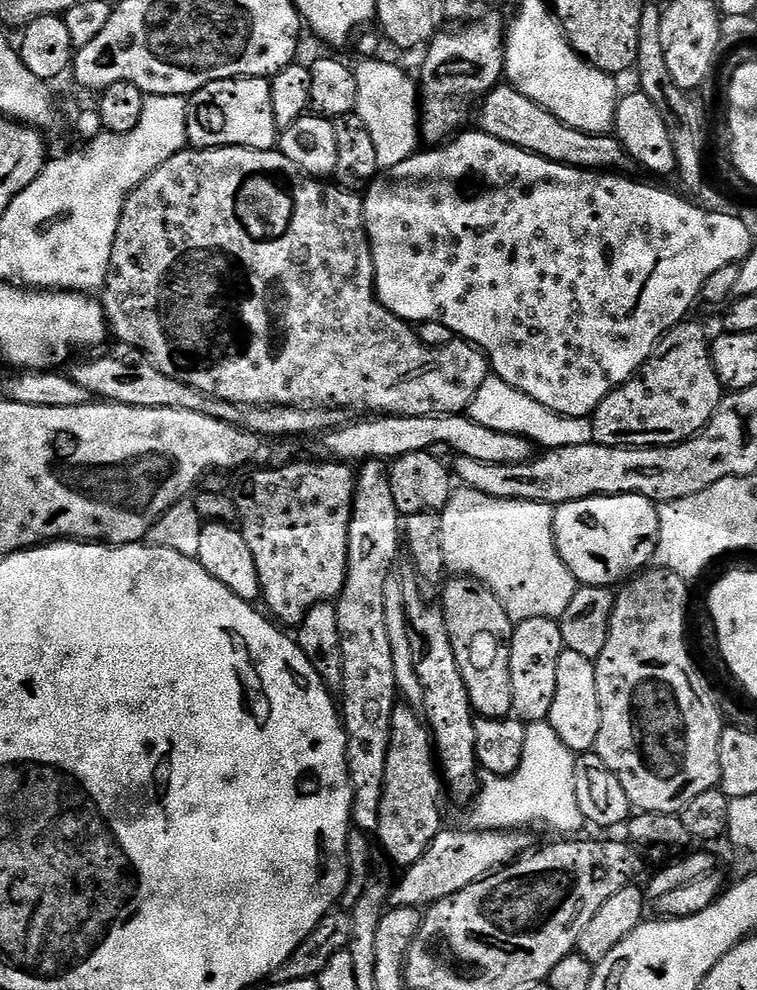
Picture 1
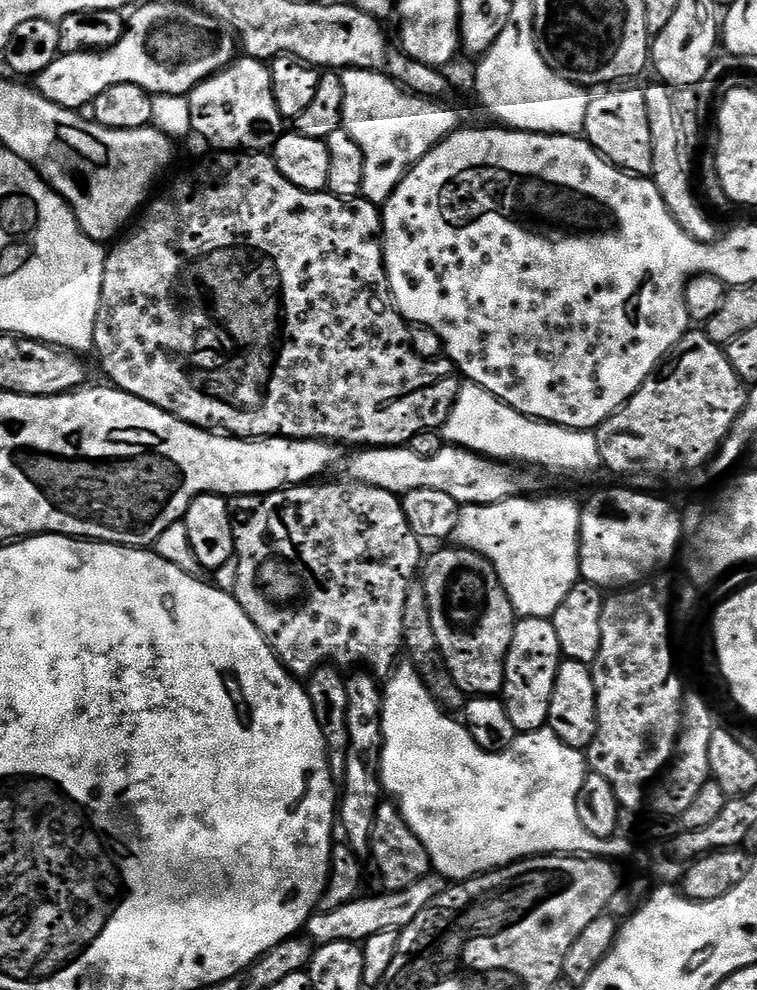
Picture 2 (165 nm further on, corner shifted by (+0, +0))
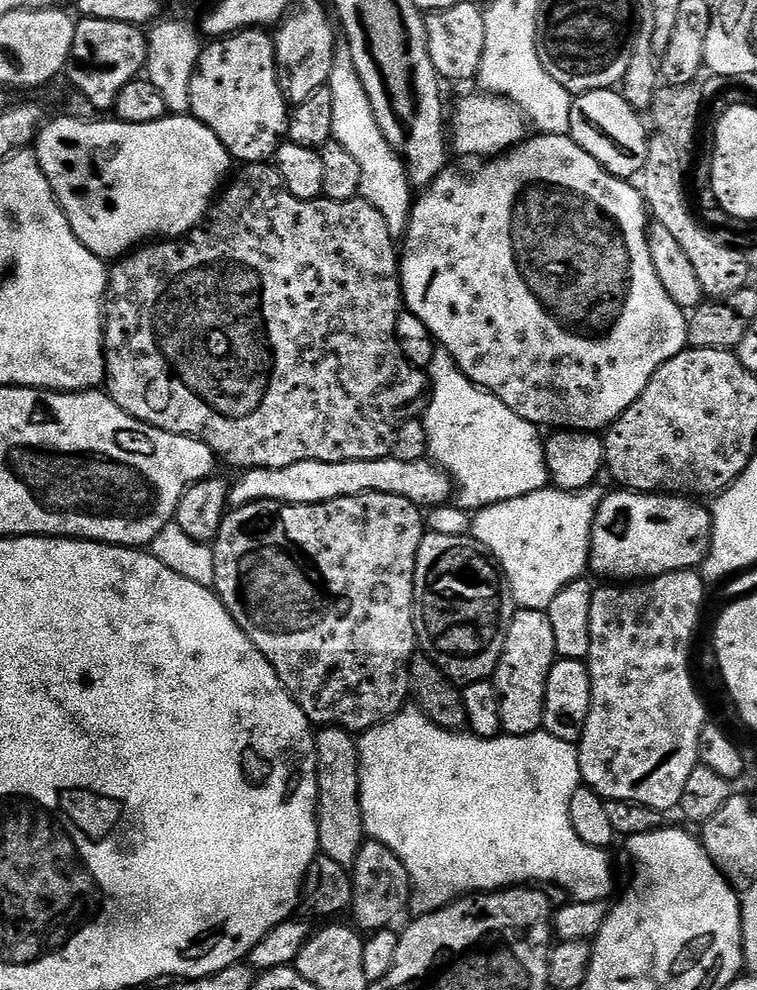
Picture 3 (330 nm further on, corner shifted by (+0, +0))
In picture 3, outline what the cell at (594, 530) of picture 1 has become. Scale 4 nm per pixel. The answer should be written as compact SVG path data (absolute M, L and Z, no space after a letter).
M615 490L609 491L604 497L604 501L598 506L596 517L592 523L592 545L588 551L588 563L591 571L597 572L600 576L632 576L628 578L651 578L661 576L667 572L687 572L696 570L703 565L708 551L712 548L712 513L707 507L703 508L703 503L697 502L692 498L683 496L673 496L671 494L645 494L642 492L634 492L631 490Z

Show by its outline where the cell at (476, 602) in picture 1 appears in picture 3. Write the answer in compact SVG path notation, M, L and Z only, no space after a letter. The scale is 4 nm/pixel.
M425 531L422 546L418 546L416 573L414 574L414 630L416 643L423 655L429 656L457 686L492 680L506 642L506 630L514 611L512 591L486 546L476 541L475 536L434 534Z

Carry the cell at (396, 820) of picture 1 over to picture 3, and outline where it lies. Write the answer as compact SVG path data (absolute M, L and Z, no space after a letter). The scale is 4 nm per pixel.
M365 839L364 845L356 863L351 865L350 875L352 878L352 906L350 916L353 916L355 927L361 933L371 934L379 932L381 928L395 925L395 920L407 909L410 897L413 895L412 880L403 862L384 844L377 840Z

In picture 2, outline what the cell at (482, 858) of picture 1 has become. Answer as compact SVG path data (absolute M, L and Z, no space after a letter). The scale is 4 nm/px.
M429 874L414 882L414 886L406 886L406 890L384 890L381 891L381 896L360 894L345 904L336 904L334 910L317 910L308 919L307 939L313 945L319 946L330 942L363 942L374 938L374 934L382 934L382 930L400 932L406 926L410 926L410 922L414 922L414 918L418 918L418 914L422 914L422 910L426 910L445 887L445 881L441 877Z

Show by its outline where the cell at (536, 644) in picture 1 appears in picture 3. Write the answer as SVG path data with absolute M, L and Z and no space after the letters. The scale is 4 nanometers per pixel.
M538 608L513 611L494 677L496 692L500 695L502 729L507 735L529 736L543 729L546 678L550 678L550 670L557 659L554 630L547 611Z

